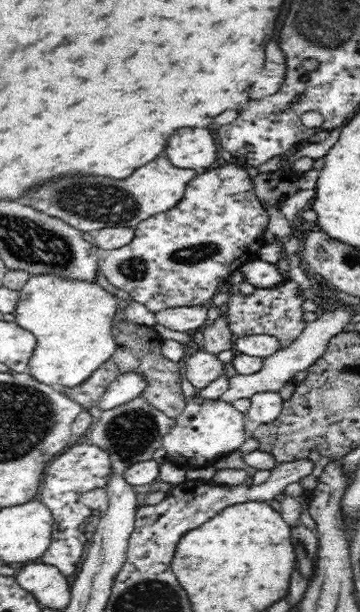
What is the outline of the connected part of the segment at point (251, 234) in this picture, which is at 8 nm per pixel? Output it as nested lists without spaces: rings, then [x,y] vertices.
[[[227,163],[222,167],[216,165],[215,168],[209,168],[208,171],[204,170],[203,172],[199,172],[197,177],[187,184],[183,198],[174,209],[154,214],[153,216],[146,218],[143,222],[140,222],[134,229],[135,238],[133,238],[133,242],[127,244],[127,246],[120,247],[117,250],[104,252],[100,264],[101,274],[103,274],[107,281],[115,286],[115,288],[125,290],[133,301],[143,304],[153,313],[160,312],[167,308],[181,308],[181,306],[189,306],[190,308],[204,306],[204,304],[210,304],[213,296],[220,290],[219,285],[228,282],[233,271],[237,270],[237,268],[241,269],[249,262],[260,259],[259,250],[261,250],[261,246],[265,245],[263,232],[267,229],[268,220],[267,211],[263,208],[257,195],[255,195],[253,183],[251,179],[249,179],[249,174],[247,174],[246,169],[235,163]]]

